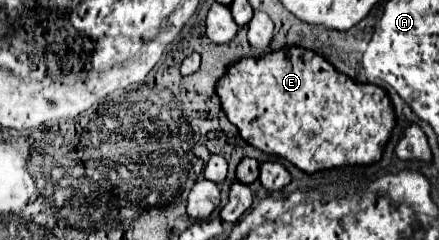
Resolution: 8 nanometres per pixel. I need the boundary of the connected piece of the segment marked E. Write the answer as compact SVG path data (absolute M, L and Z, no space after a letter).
M306 48L270 50L266 56L230 64L230 68L226 68L226 76L222 76L216 84L216 94L224 114L248 144L266 154L286 158L304 172L318 172L348 164L372 164L380 160L382 148L394 128L394 110L384 88L354 82L326 62L324 56Z

